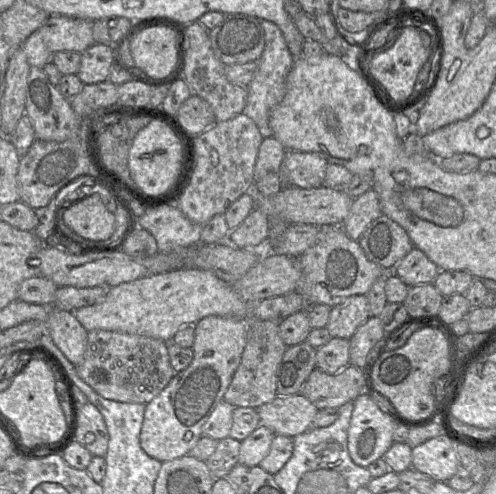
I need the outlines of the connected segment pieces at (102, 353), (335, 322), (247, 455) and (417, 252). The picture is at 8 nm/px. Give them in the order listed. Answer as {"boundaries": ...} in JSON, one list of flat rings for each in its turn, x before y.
{"boundaries":[[[95,329,88,332,84,358,76,370,105,399,125,403,149,403,174,377,168,343,149,336]],[[352,295,339,305,331,307,326,328,332,337,350,339,356,330,371,316,367,296]],[[260,425,240,444,238,464,248,468,259,466,266,457,275,433,269,428]],[[413,248,394,268,396,274,408,286,434,283,440,269,418,248]]]}

